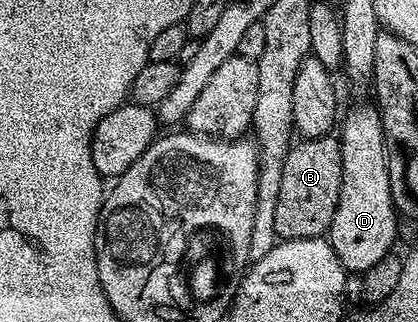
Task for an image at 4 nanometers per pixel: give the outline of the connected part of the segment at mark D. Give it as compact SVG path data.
M372 102L357 103L346 115L344 112L339 123L339 138L343 153L343 185L339 189L339 205L327 238L346 272L363 273L394 250L399 220L399 212L391 197L383 121L376 106Z

